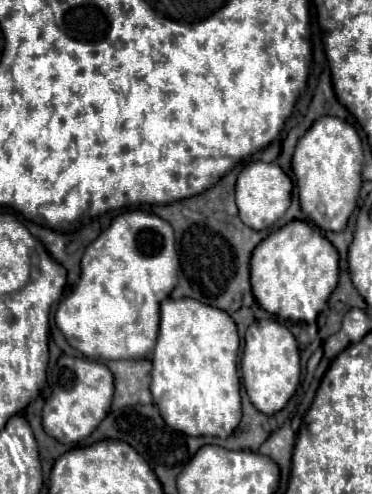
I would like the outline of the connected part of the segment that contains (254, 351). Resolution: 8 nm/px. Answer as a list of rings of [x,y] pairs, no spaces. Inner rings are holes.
[[[261,319],[249,325],[245,333],[245,349],[241,359],[241,375],[251,403],[265,415],[273,415],[285,407],[285,403],[295,393],[301,367],[299,367],[299,347],[293,333],[273,319]]]

